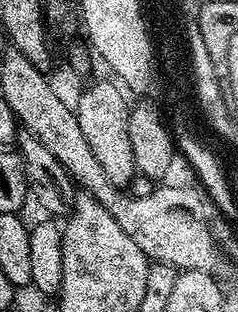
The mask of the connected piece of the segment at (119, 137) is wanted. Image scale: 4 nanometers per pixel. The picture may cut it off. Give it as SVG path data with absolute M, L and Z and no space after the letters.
M109 82L93 83L79 98L75 104L75 113L79 120L79 128L82 129L91 152L94 153L103 172L111 184L120 189L128 187L130 180L136 174L134 164L134 152L131 149L130 132L130 103L127 104L124 91L118 83Z

